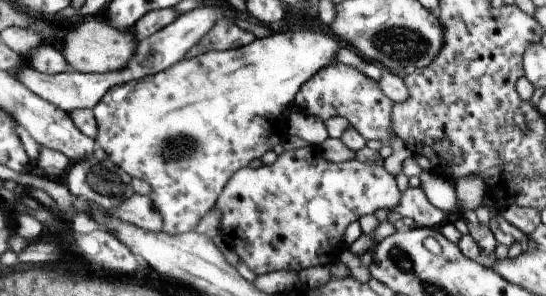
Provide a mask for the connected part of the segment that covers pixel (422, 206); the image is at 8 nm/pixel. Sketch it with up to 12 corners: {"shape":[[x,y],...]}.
{"shape":[[422,188],[401,192],[394,216],[439,229],[450,220],[434,208]]}

